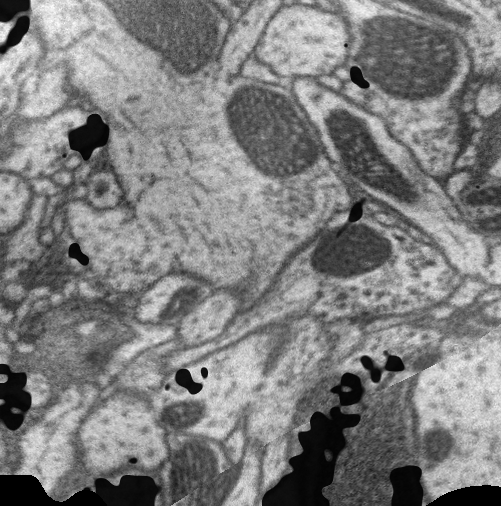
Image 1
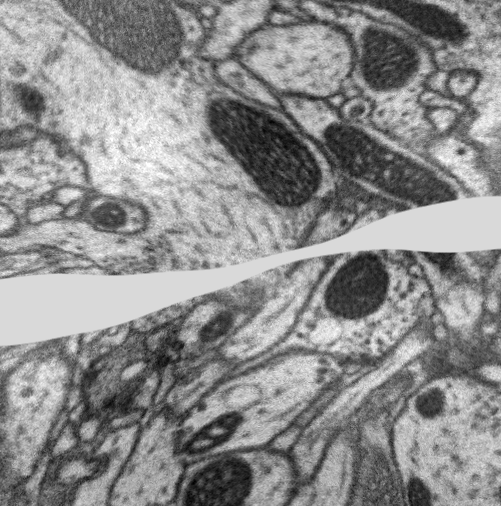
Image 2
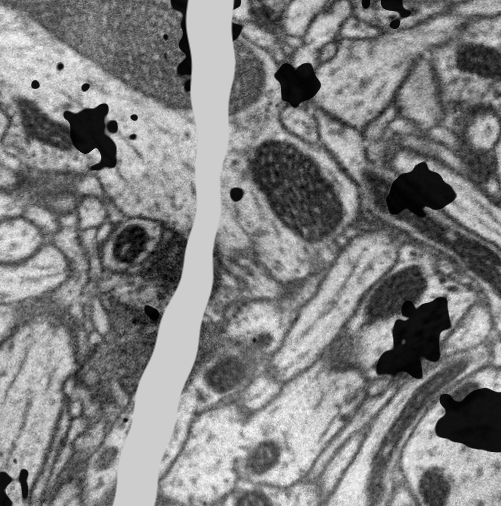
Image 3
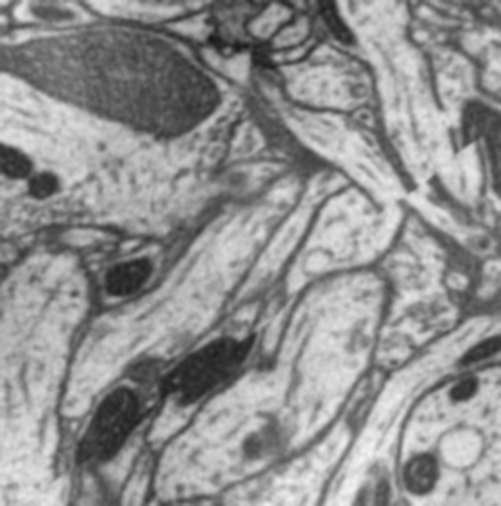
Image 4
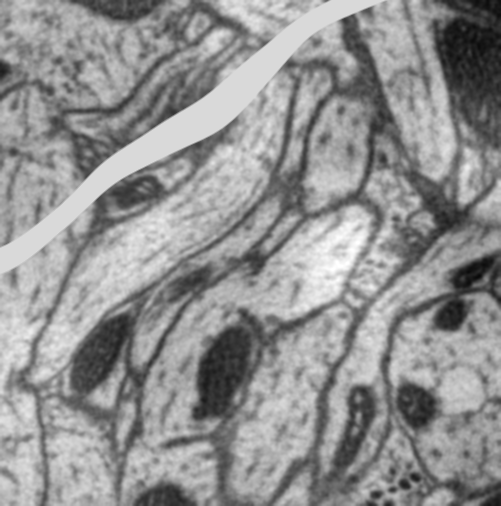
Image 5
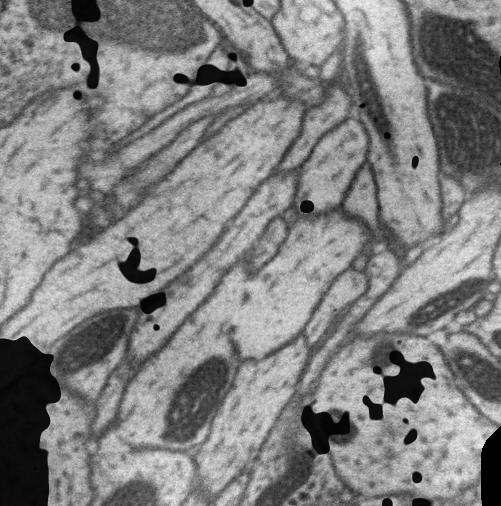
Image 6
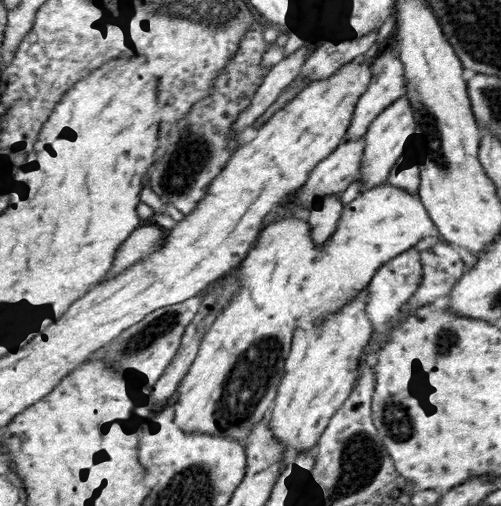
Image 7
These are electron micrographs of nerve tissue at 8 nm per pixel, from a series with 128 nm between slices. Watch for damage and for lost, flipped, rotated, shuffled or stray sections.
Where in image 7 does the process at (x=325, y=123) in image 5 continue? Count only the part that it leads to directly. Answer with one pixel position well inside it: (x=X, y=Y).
(x=395, y=131)

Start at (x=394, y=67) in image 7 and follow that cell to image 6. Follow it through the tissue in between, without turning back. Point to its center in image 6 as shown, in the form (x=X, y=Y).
(x=319, y=121)

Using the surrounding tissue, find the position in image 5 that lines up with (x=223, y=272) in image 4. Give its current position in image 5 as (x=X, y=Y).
(x=219, y=210)

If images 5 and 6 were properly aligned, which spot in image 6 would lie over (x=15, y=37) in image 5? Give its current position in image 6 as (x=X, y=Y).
(x=30, y=82)

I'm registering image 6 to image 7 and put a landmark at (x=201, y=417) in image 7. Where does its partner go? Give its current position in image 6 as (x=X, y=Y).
(x=157, y=421)

